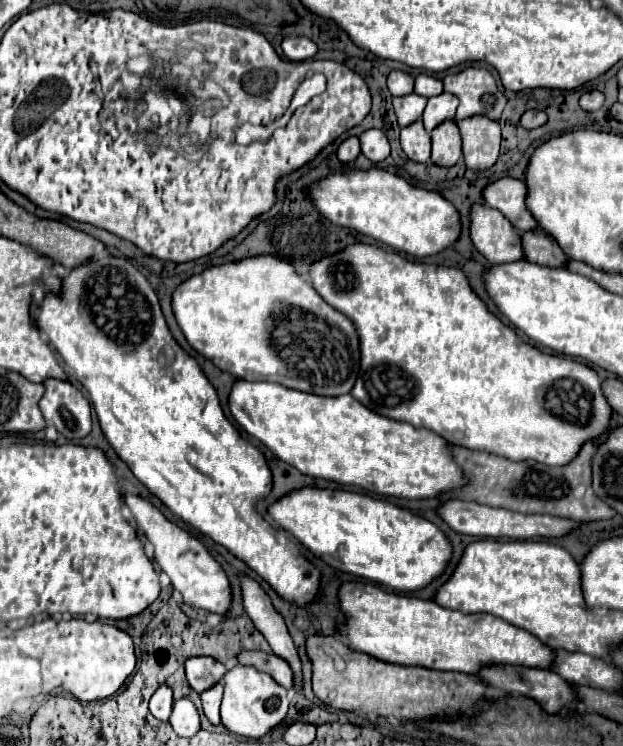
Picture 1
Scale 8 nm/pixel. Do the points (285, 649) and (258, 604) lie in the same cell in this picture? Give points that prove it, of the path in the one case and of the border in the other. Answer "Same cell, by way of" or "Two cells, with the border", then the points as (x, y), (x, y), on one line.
Same cell, by way of (269, 626)

